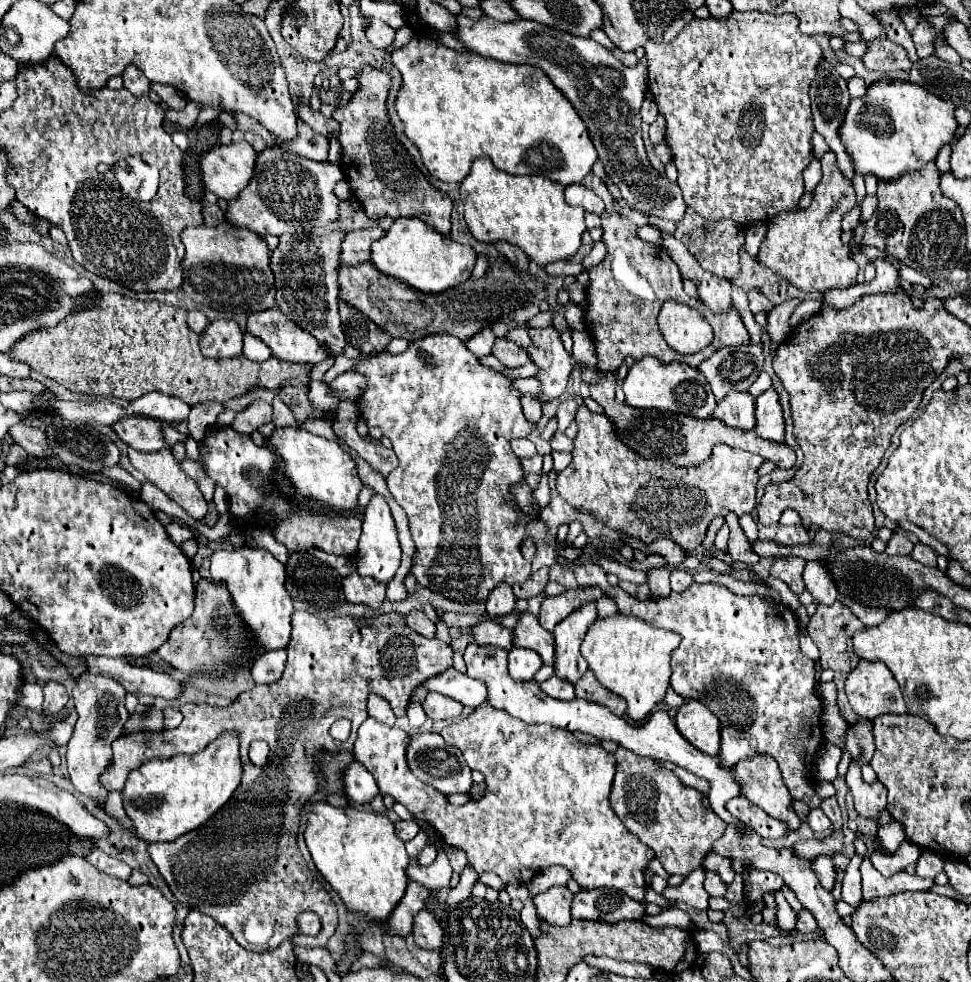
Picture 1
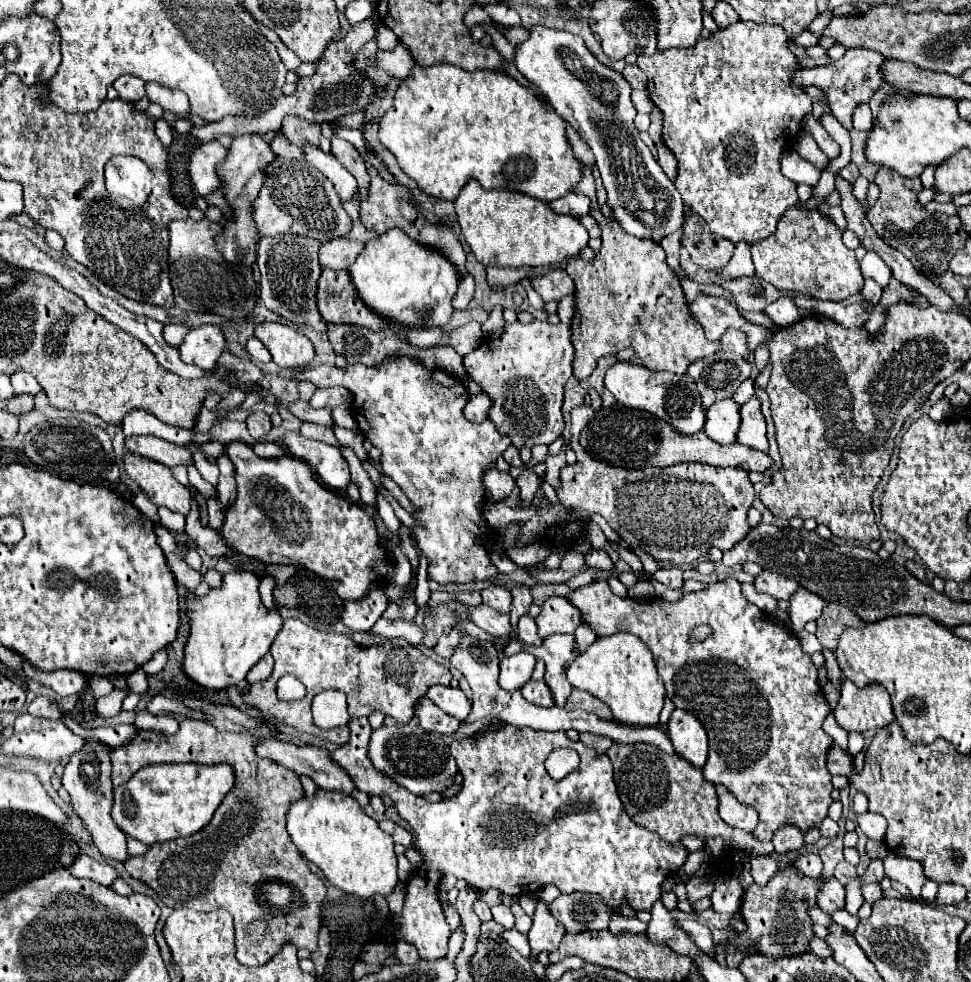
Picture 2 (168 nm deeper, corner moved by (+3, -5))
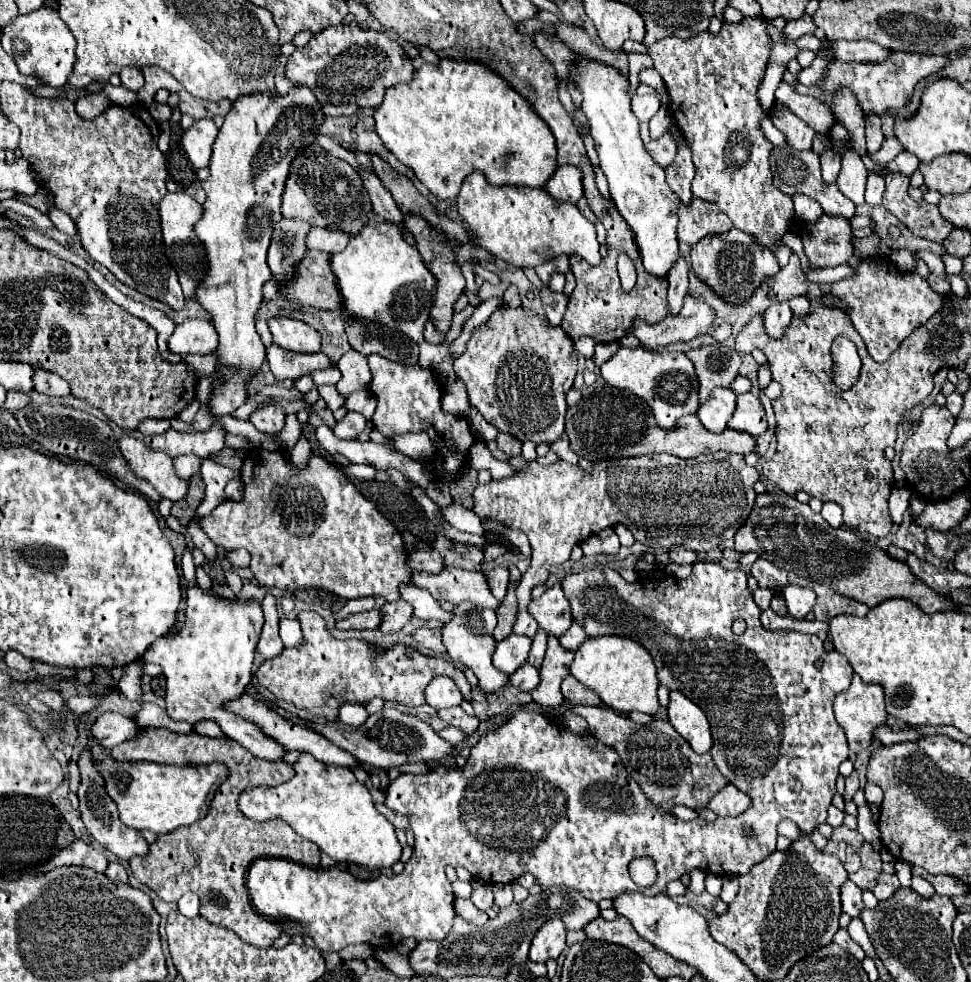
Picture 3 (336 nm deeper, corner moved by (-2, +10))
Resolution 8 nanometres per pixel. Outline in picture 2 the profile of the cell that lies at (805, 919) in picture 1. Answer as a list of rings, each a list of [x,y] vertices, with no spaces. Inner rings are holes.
[[[813,937],[813,939],[809,941],[809,951],[811,951],[811,953],[815,953],[815,955],[819,955],[819,957],[823,957],[823,959],[831,955],[831,951],[829,951],[827,943],[825,943],[823,939],[819,939],[819,937]]]

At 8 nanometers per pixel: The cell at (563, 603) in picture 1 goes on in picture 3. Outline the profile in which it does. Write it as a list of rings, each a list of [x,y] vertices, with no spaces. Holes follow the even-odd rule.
[[[558,584],[548,588],[540,598],[532,600],[528,604],[528,612],[538,626],[552,636],[562,636],[572,624],[570,604]]]

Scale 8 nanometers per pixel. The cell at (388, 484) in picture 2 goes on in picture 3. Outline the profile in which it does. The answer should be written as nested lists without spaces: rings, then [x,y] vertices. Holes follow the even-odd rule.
[[[452,504],[448,508],[442,508],[442,516],[446,518],[446,522],[450,522],[450,526],[458,528],[460,532],[470,532],[470,534],[480,534],[480,536],[484,532],[480,518],[472,510],[468,510],[460,504]]]

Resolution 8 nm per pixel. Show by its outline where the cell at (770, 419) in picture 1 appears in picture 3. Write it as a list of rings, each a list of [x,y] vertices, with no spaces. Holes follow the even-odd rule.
[[[750,392],[740,394],[736,400],[736,410],[728,422],[728,428],[746,432],[750,436],[762,436],[766,432],[766,414],[760,400]]]

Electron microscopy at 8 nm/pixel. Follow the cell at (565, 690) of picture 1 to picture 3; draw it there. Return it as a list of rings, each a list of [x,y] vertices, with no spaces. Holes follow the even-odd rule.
[[[522,664],[522,668],[518,668],[518,672],[510,674],[510,684],[514,684],[520,690],[530,692],[532,688],[536,688],[540,682],[540,674],[532,664]]]

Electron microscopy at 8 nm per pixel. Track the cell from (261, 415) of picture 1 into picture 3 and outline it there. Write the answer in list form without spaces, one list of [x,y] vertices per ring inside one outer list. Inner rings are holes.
[[[264,404],[260,408],[256,408],[256,412],[252,412],[250,416],[250,422],[260,430],[260,432],[266,432],[266,434],[272,434],[272,436],[278,436],[284,428],[284,410],[280,404]]]

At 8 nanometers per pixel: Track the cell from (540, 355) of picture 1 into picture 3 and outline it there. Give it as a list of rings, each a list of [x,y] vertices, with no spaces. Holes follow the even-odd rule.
[[[500,306],[490,318],[488,322],[480,324],[474,328],[472,332],[472,338],[468,342],[468,348],[466,352],[454,360],[454,372],[456,376],[466,384],[466,392],[468,392],[468,402],[470,406],[474,406],[492,426],[498,428],[498,432],[506,432],[522,442],[526,440],[532,440],[534,444],[552,444],[554,440],[558,440],[564,432],[564,414],[566,414],[566,392],[572,388],[574,384],[574,376],[576,376],[576,354],[574,354],[574,346],[570,342],[570,336],[566,336],[566,332],[560,328],[560,326],[550,326],[548,322],[544,322],[542,318],[538,318],[532,310],[528,308],[510,308],[510,306]]]

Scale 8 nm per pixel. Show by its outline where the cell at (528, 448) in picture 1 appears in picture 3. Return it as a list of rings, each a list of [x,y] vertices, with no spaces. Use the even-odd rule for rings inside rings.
[[[498,434],[496,436],[496,446],[498,446],[498,450],[502,450],[504,454],[508,454],[508,456],[520,456],[520,448],[522,448],[522,442],[520,440],[516,440],[516,438],[512,438],[510,434]]]

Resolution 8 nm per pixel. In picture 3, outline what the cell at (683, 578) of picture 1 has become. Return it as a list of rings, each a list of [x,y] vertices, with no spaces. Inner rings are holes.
[[[672,548],[670,558],[674,564],[694,564],[698,554],[694,550],[686,550],[686,548]]]

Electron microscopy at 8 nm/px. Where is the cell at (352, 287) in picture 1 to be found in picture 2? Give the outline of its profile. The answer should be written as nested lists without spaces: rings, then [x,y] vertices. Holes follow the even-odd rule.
[[[323,269],[319,279],[317,303],[323,319],[327,323],[353,323],[373,331],[391,329],[393,333],[405,333],[405,325],[393,323],[391,319],[381,319],[375,311],[369,311],[361,299],[357,299],[357,291],[353,291],[353,281],[347,271]]]

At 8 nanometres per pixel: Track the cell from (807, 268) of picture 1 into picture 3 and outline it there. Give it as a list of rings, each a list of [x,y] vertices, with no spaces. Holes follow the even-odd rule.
[[[822,216],[814,224],[796,224],[804,252],[816,268],[832,268],[852,258],[852,228],[842,216]]]

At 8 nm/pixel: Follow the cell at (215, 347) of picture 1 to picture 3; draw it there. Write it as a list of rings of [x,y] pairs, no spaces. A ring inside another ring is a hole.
[[[186,320],[176,326],[168,338],[168,352],[172,354],[212,354],[218,346],[218,334],[208,320]]]

